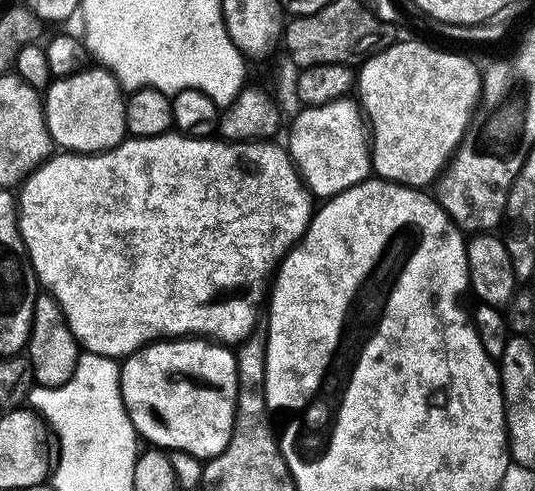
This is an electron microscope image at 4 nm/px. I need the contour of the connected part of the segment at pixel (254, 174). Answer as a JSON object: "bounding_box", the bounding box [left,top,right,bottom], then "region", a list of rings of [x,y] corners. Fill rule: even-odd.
{"bounding_box":[17,132,313,360],"region":[[[168,132],[166,134],[158,134],[157,136],[149,136],[148,138],[133,138],[128,136],[124,138],[120,146],[114,146],[112,150],[102,150],[99,154],[76,154],[74,152],[52,153],[46,162],[40,164],[28,178],[23,179],[17,190],[17,209],[19,211],[19,231],[21,232],[21,240],[27,249],[27,258],[35,270],[35,277],[38,278],[40,287],[57,300],[57,304],[61,308],[61,312],[65,316],[65,320],[69,324],[73,336],[86,353],[122,360],[126,358],[127,355],[132,354],[134,350],[139,350],[143,346],[150,346],[151,343],[156,340],[174,340],[184,336],[202,336],[204,339],[214,340],[220,344],[238,344],[246,340],[246,338],[253,333],[256,329],[255,321],[257,321],[258,318],[260,321],[261,318],[261,307],[265,302],[265,291],[268,289],[269,279],[274,275],[283,257],[285,257],[288,252],[294,248],[295,243],[303,237],[303,233],[305,233],[307,226],[311,223],[313,213],[313,205],[311,206],[311,202],[313,203],[313,195],[311,191],[307,189],[300,171],[296,170],[294,162],[291,161],[290,153],[288,153],[282,145],[279,147],[277,143],[278,141],[275,140],[229,142],[219,136],[191,138],[187,134],[180,134],[178,132]]]}

